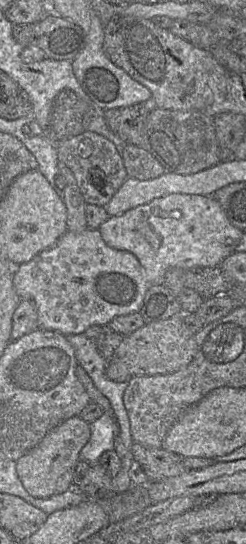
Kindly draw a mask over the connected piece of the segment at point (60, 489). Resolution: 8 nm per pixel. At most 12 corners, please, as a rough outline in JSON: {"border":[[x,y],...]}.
{"border":[[73,416],[16,461],[34,498],[72,489],[74,468],[90,439]]}

